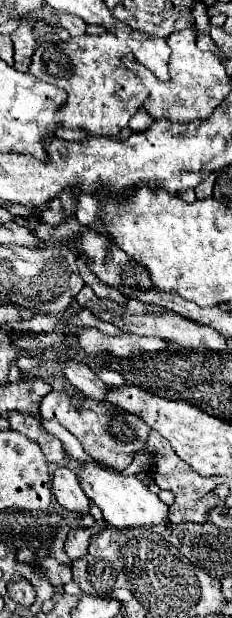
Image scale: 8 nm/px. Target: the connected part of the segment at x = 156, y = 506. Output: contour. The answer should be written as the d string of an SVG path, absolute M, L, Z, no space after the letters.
M100 463L82 465L78 471L80 483L84 493L98 505L104 515L104 521L116 529L130 529L130 527L152 527L160 523L168 523L170 507L158 499L158 495L150 493L148 487L138 477L122 477L118 473L108 471Z

